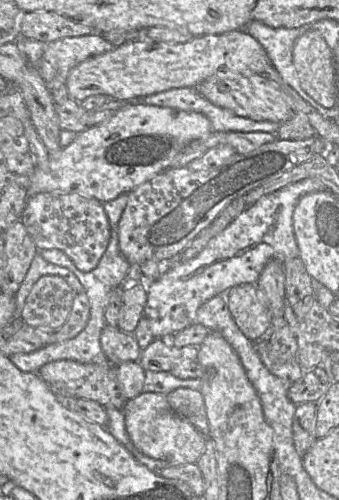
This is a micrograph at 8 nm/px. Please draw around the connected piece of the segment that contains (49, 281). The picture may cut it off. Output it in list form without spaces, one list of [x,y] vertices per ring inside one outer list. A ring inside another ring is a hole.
[[[42,276],[32,286],[19,318],[32,327],[56,331],[66,322],[75,295],[62,276]]]

